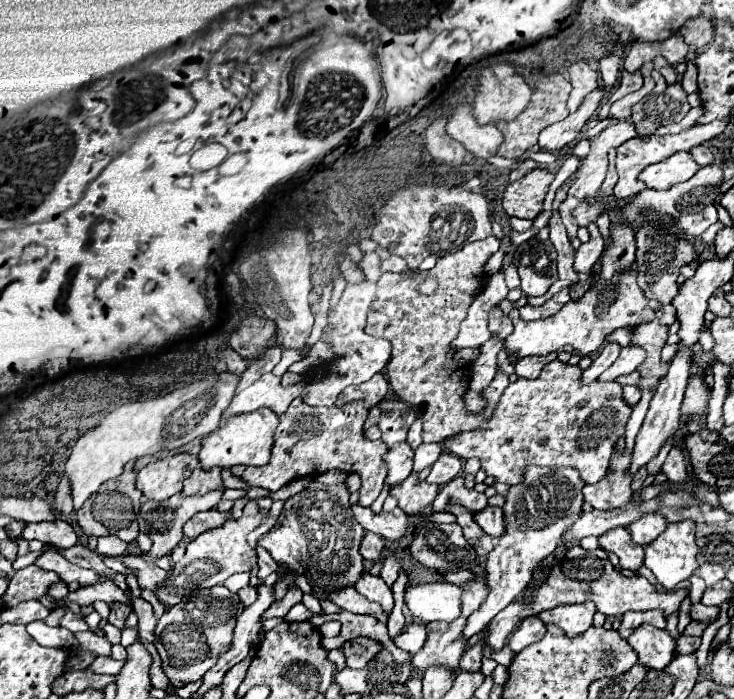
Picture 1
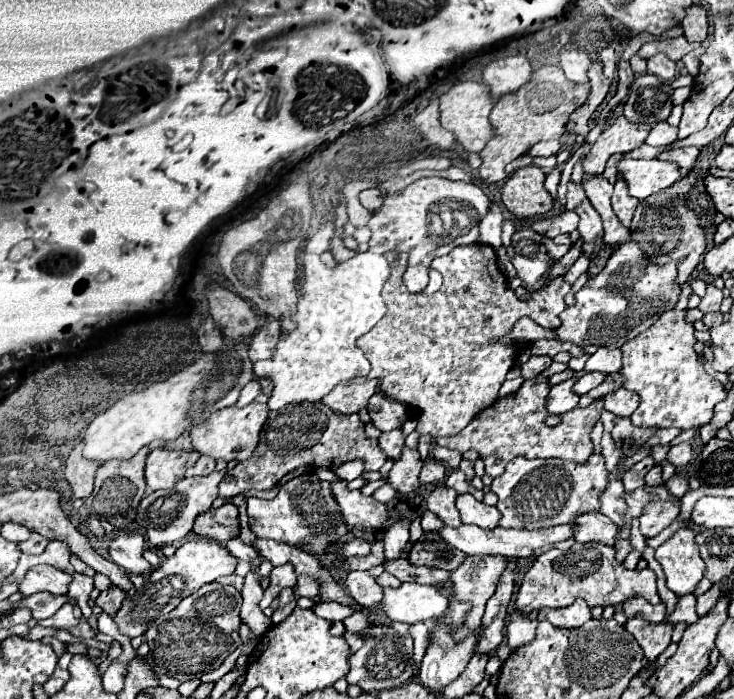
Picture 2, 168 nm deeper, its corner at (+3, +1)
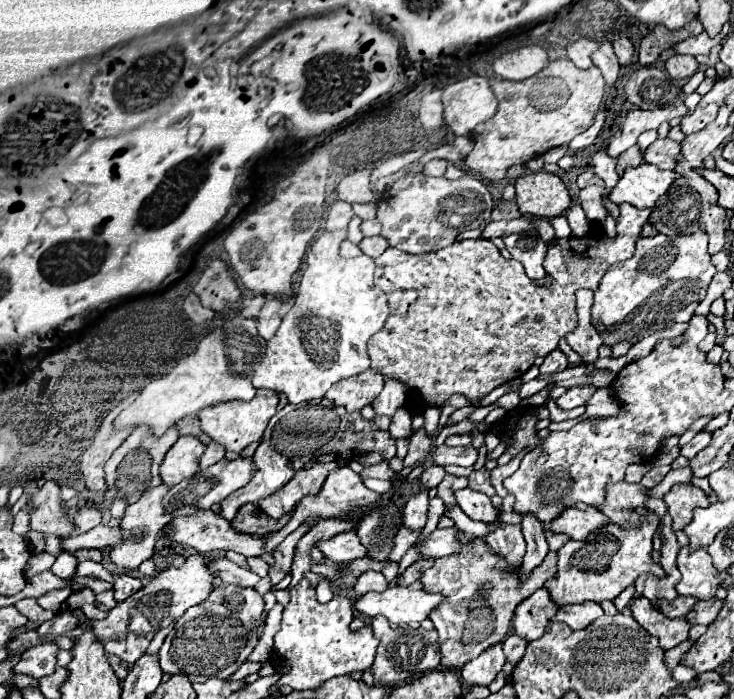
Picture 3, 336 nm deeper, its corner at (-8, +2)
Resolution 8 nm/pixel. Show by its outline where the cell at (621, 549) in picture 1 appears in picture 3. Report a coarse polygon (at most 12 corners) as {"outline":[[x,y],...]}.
{"outline":[[564,508],[548,530],[584,540],[608,518],[596,508]]}

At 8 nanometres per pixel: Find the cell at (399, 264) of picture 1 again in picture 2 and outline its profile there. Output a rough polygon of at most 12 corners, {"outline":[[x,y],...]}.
{"outline":[[303,253],[297,329],[253,365],[269,409],[369,375],[389,261]]}

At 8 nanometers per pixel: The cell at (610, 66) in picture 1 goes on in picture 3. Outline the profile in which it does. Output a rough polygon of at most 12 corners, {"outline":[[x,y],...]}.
{"outline":[[630,38],[612,40],[620,66],[630,66],[634,44]]}

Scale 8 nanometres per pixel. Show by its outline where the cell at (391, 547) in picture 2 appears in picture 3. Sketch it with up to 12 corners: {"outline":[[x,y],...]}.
{"outline":[[428,492],[410,496],[404,508],[404,526],[424,528]]}

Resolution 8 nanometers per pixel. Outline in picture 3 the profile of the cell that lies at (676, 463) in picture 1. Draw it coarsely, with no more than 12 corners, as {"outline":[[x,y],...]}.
{"outline":[[708,430],[698,432],[680,454],[694,458],[710,444],[712,434]]}

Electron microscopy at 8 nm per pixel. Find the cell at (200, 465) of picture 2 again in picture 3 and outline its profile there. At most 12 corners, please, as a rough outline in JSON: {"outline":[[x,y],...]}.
{"outline":[[216,442],[206,446],[200,468],[216,464],[224,458],[224,448]]}

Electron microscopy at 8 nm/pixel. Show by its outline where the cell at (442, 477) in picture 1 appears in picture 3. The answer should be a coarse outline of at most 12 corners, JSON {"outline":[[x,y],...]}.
{"outline":[[430,464],[420,474],[420,484],[436,488],[444,478],[444,468]]}

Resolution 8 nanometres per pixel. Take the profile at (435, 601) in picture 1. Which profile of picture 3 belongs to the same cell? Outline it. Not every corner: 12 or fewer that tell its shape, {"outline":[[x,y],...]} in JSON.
{"outline":[[392,586],[358,596],[354,610],[390,624],[428,618],[440,594]]}

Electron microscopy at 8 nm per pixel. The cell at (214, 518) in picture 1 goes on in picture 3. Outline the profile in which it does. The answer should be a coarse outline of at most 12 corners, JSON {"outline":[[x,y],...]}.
{"outline":[[256,504],[232,520],[232,528],[250,536],[266,536],[288,520],[272,520]]}

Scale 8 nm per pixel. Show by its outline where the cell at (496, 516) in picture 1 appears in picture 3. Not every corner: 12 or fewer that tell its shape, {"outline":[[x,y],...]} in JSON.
{"outline":[[472,488],[456,490],[456,504],[472,520],[492,522],[490,498]]}

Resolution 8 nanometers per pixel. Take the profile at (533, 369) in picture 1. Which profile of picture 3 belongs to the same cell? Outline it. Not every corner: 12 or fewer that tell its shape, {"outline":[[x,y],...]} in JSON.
{"outline":[[552,350],[540,374],[554,374],[568,368],[568,358],[562,350]]}

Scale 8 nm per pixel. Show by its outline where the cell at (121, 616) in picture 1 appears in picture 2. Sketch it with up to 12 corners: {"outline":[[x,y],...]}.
{"outline":[[119,587],[101,591],[97,603],[109,617],[115,617],[125,601]]}

